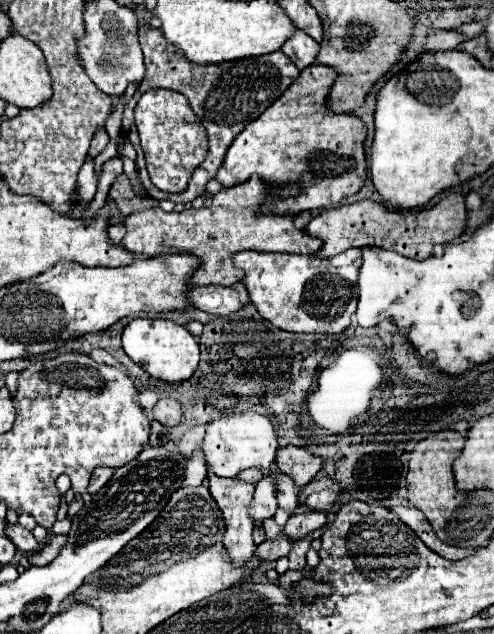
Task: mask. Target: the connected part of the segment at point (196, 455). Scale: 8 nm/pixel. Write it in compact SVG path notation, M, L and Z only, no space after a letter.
M199 448L193 450L191 458L187 458L187 470L185 470L185 486L199 486L207 476L205 458Z

